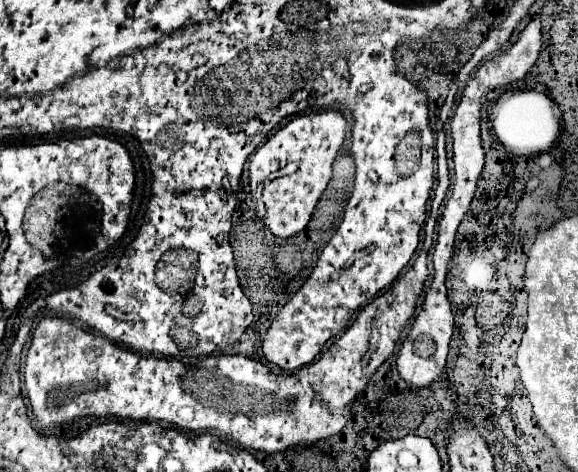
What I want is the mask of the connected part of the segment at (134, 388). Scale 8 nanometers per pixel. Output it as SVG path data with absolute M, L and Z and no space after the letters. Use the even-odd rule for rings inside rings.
M438 171L436 175L436 187L432 197L432 211L424 223L424 245L422 245L422 257L416 257L414 265L398 279L394 285L378 299L368 303L356 321L326 349L320 359L316 359L310 365L304 365L296 373L286 375L274 375L264 363L254 361L246 355L208 355L198 359L160 359L152 355L138 355L136 351L130 351L126 347L120 347L114 341L108 341L104 337L98 337L90 331L84 331L74 321L60 319L60 317L44 317L32 335L32 345L26 355L26 369L24 369L24 383L28 389L32 413L36 421L42 427L50 425L62 425L72 423L80 417L94 415L94 417L122 417L122 419L134 419L134 421L156 421L156 423L168 423L180 431L196 433L196 431L218 431L230 441L236 441L240 447L246 449L260 449L264 453L276 453L286 447L296 447L298 443L314 443L332 435L338 435L350 415L350 403L358 393L364 391L364 383L368 381L368 375L372 375L378 365L388 359L392 353L394 341L398 341L402 325L410 319L414 313L416 301L422 293L428 267L426 267L426 253L432 245L432 231L438 217L438 207L446 195L446 189L450 185L448 171ZM382 313L382 323L378 327L380 339L376 345L376 351L368 351L370 341L370 327Z

